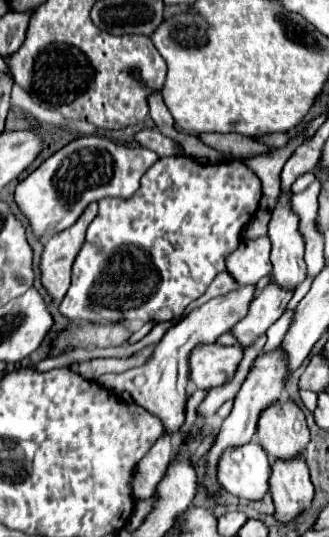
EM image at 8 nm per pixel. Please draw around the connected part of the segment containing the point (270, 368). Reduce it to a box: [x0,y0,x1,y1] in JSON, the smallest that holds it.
[202,349,284,499]

